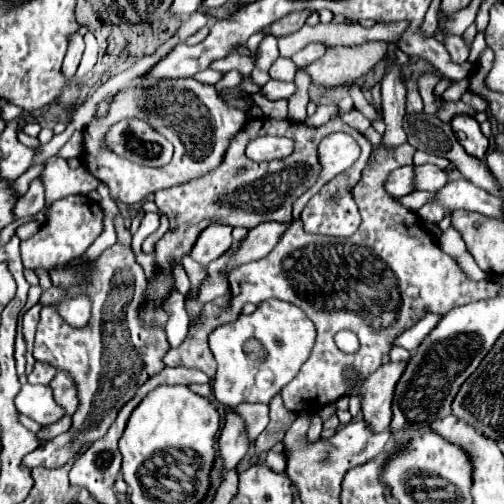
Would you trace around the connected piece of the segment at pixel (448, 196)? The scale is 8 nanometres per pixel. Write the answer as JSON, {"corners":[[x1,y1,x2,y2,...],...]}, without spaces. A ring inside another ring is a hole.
{"corners":[[466,179,448,181,442,189,434,193,434,197,422,209,416,211,416,215,426,223,440,223,454,209,476,211,488,217,502,217,500,199,488,195,486,191,480,191]]}

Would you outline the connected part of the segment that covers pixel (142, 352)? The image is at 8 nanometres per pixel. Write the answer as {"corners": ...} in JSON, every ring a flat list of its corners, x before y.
{"corners":[[114,243,92,263,92,267,88,267,88,271,84,271,84,281,80,281,72,287,66,287,68,297,86,295,92,301,92,315,84,327,68,325,60,317,58,305,44,305,42,307,40,323,38,323,38,331,36,331,36,341,34,341,34,359,52,363,52,367,56,367,58,371,68,371,72,375,72,379,76,381,78,391,80,391,80,407,78,407,76,415,72,417,72,429,68,433,54,437,44,447,38,447,36,451,28,453,24,457,24,467,32,469,32,467,40,465,40,467,52,469,52,467,62,467,68,459,74,459,76,451,84,443,94,443,96,439,100,439,108,431,108,427,116,419,116,413,120,411,120,407,128,399,134,397,136,387,140,387,148,377,162,371,162,367,164,367,162,357,170,349,168,341,166,341,166,333,144,329,144,327,140,327,140,321,136,319,136,311,142,303,142,293,144,293,146,283,148,281,146,281,144,269,136,263,136,255,134,255,132,247,122,245,122,243]]}

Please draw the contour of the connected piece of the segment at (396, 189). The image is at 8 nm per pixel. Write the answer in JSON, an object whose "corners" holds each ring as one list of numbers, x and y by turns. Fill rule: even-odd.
{"corners":[[412,165,410,167,398,167,390,173,390,177,384,183,384,189,392,197,408,195,412,189]]}

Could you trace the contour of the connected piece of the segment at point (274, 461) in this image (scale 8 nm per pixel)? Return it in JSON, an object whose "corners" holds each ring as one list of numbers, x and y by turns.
{"corners":[[268,451,266,465,272,467,272,471,276,471,276,473,284,473,284,467,286,467,286,465,284,465,284,453]]}

